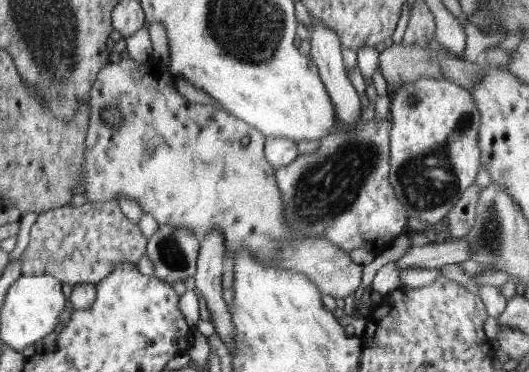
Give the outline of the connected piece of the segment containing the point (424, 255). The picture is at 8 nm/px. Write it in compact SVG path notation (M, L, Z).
M447 239L443 243L429 243L423 247L411 247L395 261L395 267L421 267L421 269L441 269L449 263L463 263L471 259L471 251L465 239Z

